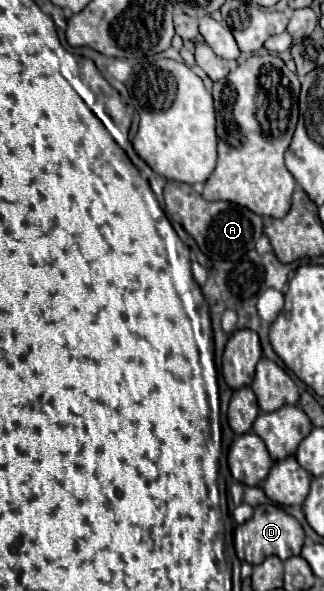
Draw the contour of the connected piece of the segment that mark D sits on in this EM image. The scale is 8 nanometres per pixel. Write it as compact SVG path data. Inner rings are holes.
M261 504L255 508L253 516L237 526L235 530L235 550L241 562L249 562L249 564L261 564L261 560L265 560L265 556L279 556L281 560L287 560L289 556L297 556L301 552L303 546L303 528L301 524L287 514L281 506L277 504Z

